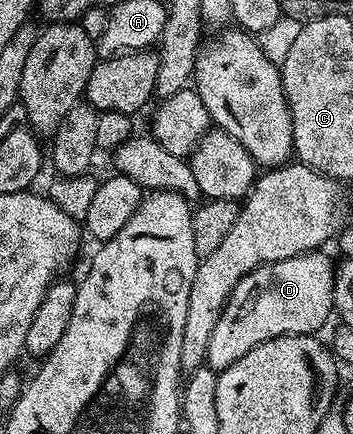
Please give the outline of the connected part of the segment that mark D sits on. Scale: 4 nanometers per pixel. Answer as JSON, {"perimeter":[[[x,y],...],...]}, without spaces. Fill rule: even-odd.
{"perimeter":[[[316,250],[307,252],[303,256],[285,258],[281,262],[263,264],[260,268],[254,268],[233,290],[233,294],[223,307],[221,318],[217,318],[217,326],[213,326],[213,334],[209,337],[206,363],[216,370],[222,370],[233,366],[249,350],[257,345],[272,340],[278,336],[309,336],[318,333],[318,328],[333,316],[335,302],[335,269],[336,265],[326,256],[326,251]]]}

